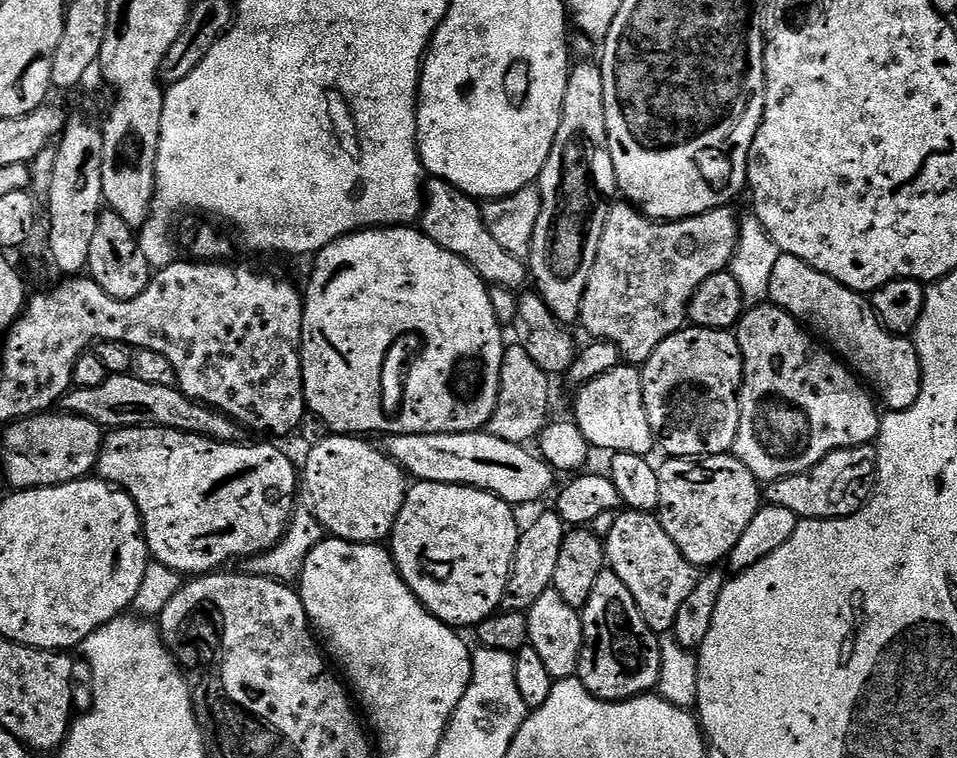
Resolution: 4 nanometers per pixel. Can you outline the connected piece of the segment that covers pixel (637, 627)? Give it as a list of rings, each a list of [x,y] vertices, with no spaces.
[[[610,570],[598,574],[594,590],[580,617],[584,645],[580,651],[578,679],[591,696],[600,700],[629,700],[651,693],[660,673],[660,636],[646,626],[630,590]]]

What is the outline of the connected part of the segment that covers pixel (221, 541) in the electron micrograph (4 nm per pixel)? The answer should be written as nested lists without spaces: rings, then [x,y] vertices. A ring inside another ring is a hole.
[[[117,428],[109,431],[104,438],[104,445],[100,447],[100,463],[98,465],[99,479],[107,480],[109,484],[128,493],[136,508],[140,511],[140,518],[144,522],[144,540],[148,544],[151,559],[158,564],[165,564],[167,568],[181,574],[195,578],[205,574],[215,573],[223,564],[236,560],[239,556],[251,558],[259,556],[261,552],[269,552],[275,544],[284,539],[284,534],[292,523],[292,514],[298,507],[296,488],[298,492],[298,468],[292,465],[292,460],[280,448],[272,444],[223,444],[220,440],[211,440],[209,436],[195,436],[189,432],[179,432],[173,428]]]

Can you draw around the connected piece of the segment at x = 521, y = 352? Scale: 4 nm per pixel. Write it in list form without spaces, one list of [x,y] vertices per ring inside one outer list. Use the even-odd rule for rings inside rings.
[[[519,342],[509,343],[504,350],[502,374],[500,375],[500,397],[496,413],[490,418],[486,431],[502,442],[531,445],[540,433],[548,427],[552,412],[552,384],[547,372],[541,370],[538,362]],[[549,415],[549,416],[548,416]]]

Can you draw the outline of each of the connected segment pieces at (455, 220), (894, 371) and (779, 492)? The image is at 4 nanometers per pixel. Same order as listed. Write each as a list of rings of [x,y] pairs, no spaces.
[[[435,178],[427,181],[426,203],[420,214],[418,227],[431,240],[438,242],[438,246],[450,250],[450,254],[470,264],[485,284],[520,290],[525,287],[524,283],[529,283],[529,265],[521,257],[502,250],[502,246],[486,226],[483,207],[476,197],[466,195],[462,190],[458,190],[458,186]]]
[[[782,254],[778,262],[774,262],[768,300],[811,329],[857,376],[867,381],[878,396],[880,391],[879,399],[882,404],[884,399],[885,409],[901,412],[916,404],[924,376],[920,372],[915,343],[889,332],[880,323],[867,295],[842,286],[798,258]]]
[[[859,444],[857,448],[840,448],[836,452],[826,454],[822,462],[802,474],[790,474],[786,478],[769,483],[766,488],[766,500],[769,504],[782,506],[782,510],[790,510],[790,514],[800,520],[840,520],[844,516],[853,516],[868,503],[868,497],[874,491],[879,467],[880,456],[872,444]]]

